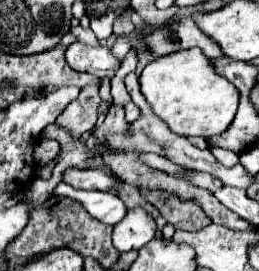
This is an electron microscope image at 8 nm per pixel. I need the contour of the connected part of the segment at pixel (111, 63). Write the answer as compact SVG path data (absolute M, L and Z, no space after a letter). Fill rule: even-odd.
M74 43L66 49L66 61L76 71L86 73L114 73L120 67L120 61L112 55L108 47L90 47L84 43Z

